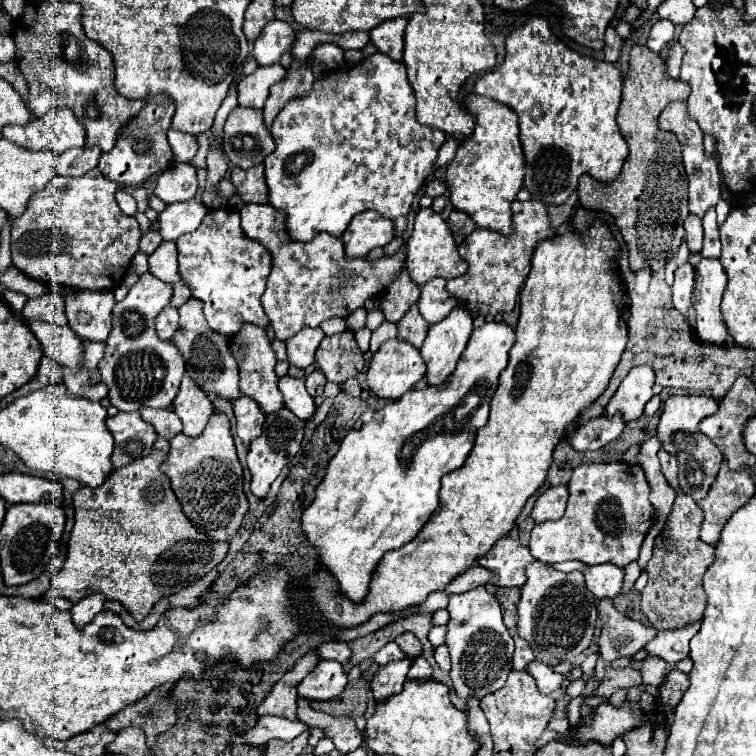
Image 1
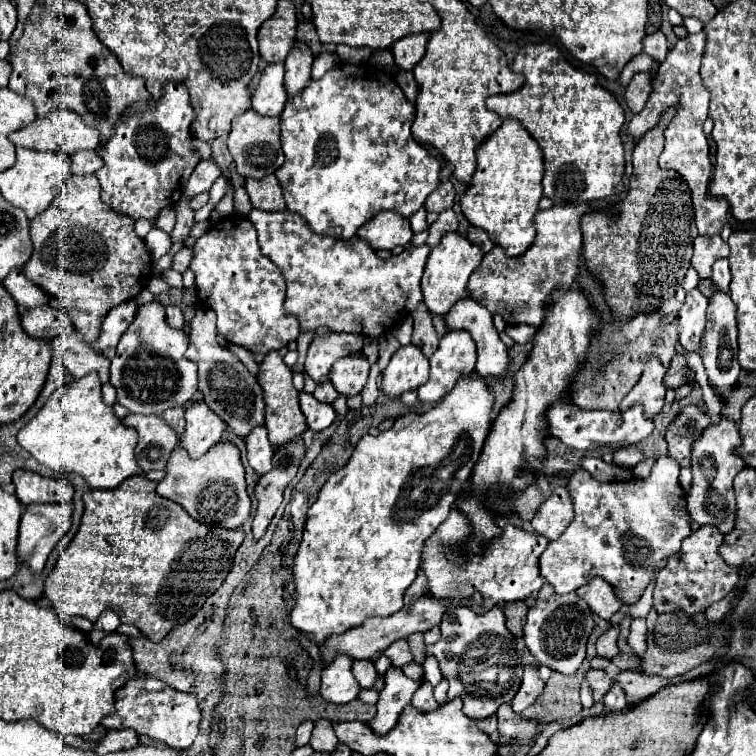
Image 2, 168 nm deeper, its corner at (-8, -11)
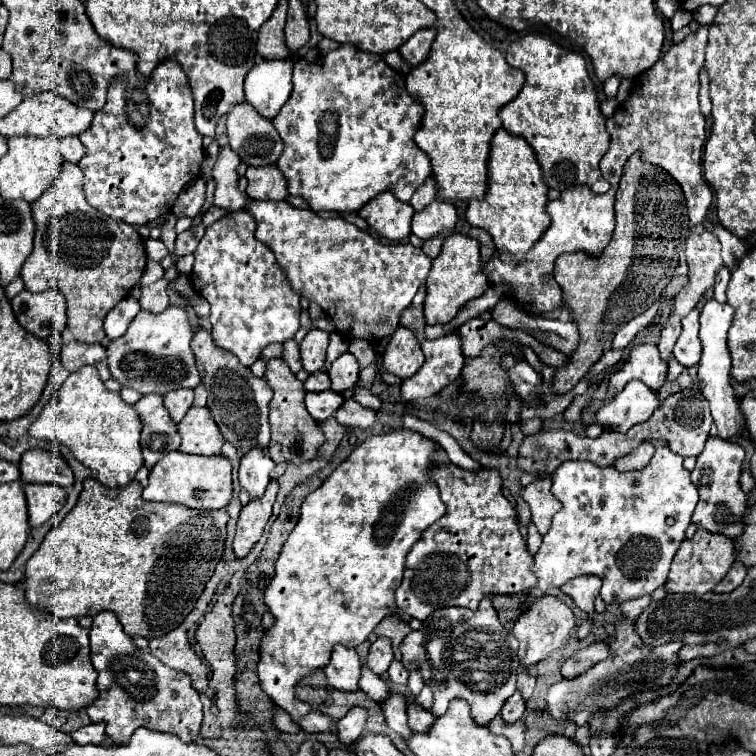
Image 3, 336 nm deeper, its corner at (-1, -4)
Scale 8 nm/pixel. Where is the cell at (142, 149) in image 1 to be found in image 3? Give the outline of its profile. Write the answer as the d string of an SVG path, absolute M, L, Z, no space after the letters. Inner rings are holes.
M167 60L161 62L149 78L141 74L115 76L107 92L107 104L95 112L91 128L81 132L79 140L87 148L87 154L79 160L79 166L85 174L83 190L93 208L133 226L149 224L157 216L169 212L181 188L199 176L195 166L199 168L203 160L203 136L193 126L193 96L181 66Z

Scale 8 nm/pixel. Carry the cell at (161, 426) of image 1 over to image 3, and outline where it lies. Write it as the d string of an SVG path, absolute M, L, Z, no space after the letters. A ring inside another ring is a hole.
M193 390L167 392L163 396L163 402L165 402L165 408L167 408L171 420L179 422L185 416L185 412L191 408L191 404L193 404Z

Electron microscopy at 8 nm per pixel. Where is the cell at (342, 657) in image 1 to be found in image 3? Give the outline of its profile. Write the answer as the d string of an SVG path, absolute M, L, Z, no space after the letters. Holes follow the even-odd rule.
M361 668L361 680L359 680L359 688L371 698L371 700L385 700L391 692L391 686L381 680L377 674L373 674L369 668Z

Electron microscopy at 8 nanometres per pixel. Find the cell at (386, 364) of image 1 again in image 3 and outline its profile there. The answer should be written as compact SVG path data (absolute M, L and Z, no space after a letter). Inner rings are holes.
M399 326L383 350L383 370L405 380L413 376L423 366L423 362L425 356L415 334Z

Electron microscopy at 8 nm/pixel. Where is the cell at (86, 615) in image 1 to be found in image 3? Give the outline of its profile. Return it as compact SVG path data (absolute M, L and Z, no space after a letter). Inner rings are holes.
M109 610L93 616L89 640L91 662L99 674L99 698L87 708L91 722L105 722L107 736L113 738L115 744L127 744L129 736L141 726L157 732L175 734L183 742L195 740L203 722L203 704L199 692L193 688L185 672L175 672L155 660L155 656L151 656L149 652L139 650L133 640L123 632L117 616Z

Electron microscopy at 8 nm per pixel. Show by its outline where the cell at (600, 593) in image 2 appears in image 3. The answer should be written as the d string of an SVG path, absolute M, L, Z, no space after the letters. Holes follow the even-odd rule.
M579 576L571 582L567 582L561 590L563 594L571 596L573 602L587 614L593 614L595 612L595 598L599 596L599 578L595 576Z

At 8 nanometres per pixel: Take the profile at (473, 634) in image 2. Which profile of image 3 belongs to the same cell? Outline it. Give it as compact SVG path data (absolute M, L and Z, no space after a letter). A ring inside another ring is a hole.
M483 598L479 608L467 610L467 608L439 608L435 610L421 626L421 630L415 630L407 634L407 638L401 644L401 654L403 662L411 662L415 668L421 668L425 682L433 688L433 706L431 712L433 716L441 716L447 710L449 700L453 698L463 698L471 706L471 718L485 726L489 724L503 708L505 700L517 690L517 666L519 666L519 656L517 656L517 644L515 638L501 626L497 612L491 604L491 598Z

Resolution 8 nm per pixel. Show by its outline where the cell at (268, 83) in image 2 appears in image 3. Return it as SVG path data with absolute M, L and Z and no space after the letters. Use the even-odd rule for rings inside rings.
M263 60L245 78L245 100L265 116L273 118L291 94L293 60Z

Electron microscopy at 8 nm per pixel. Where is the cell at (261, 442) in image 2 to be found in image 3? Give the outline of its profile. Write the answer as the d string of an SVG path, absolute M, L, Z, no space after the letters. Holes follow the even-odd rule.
M255 446L241 456L239 484L243 490L249 492L249 498L257 498L265 492L265 488L271 480L273 466L275 466L275 462L267 456L263 446Z

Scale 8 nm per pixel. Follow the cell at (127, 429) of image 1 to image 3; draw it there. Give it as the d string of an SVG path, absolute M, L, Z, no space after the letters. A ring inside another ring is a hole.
M141 396L141 400L135 402L133 408L143 420L141 452L145 466L151 470L161 456L179 448L181 440L177 434L177 424L169 418L169 412L163 406L163 396Z

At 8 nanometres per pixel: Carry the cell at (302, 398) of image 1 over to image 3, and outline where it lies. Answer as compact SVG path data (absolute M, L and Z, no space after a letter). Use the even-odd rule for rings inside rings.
M333 390L307 392L307 394L305 394L307 412L309 412L317 422L327 420L331 414L335 414L335 410L337 410L341 404L343 404L343 396L341 396L339 392L333 392Z

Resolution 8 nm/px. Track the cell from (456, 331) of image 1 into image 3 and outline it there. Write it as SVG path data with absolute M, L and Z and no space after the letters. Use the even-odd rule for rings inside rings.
M449 332L437 340L425 340L421 348L425 354L425 364L415 376L403 380L401 384L403 400L429 398L441 392L461 374L465 366L461 338L457 332Z

